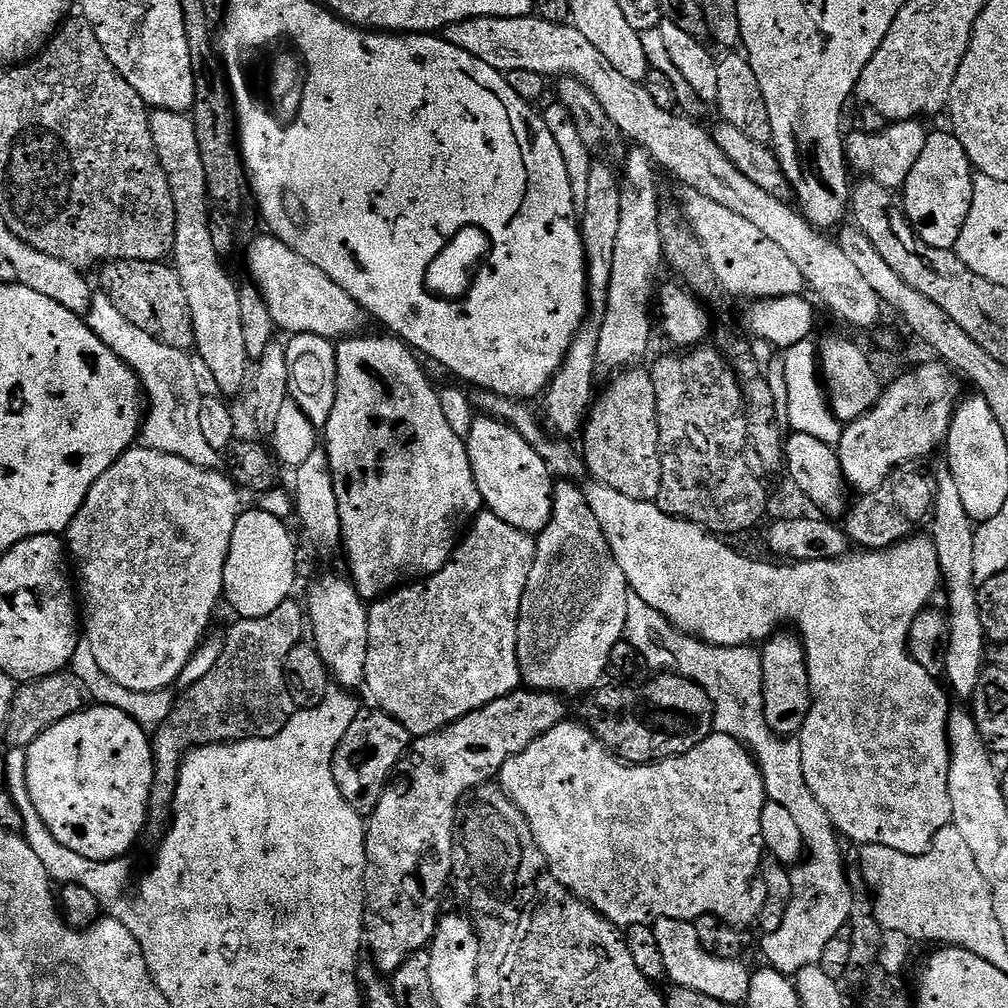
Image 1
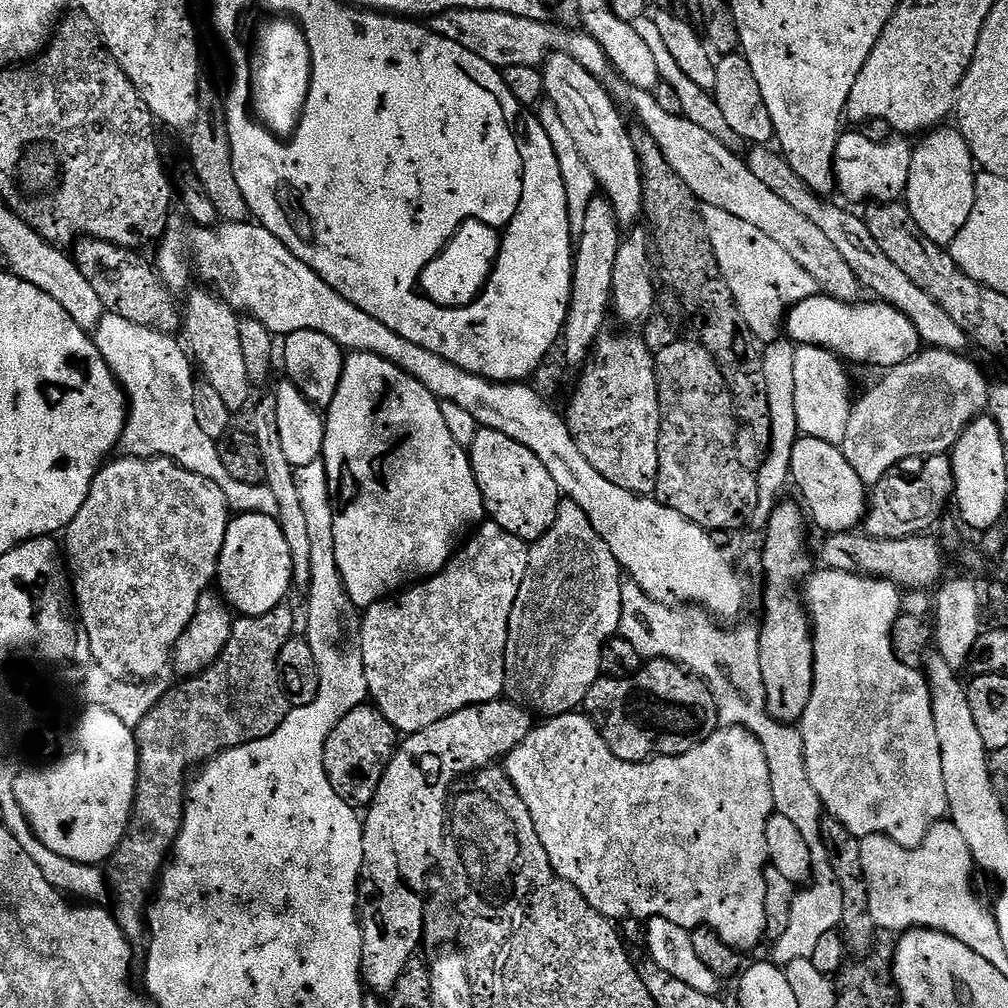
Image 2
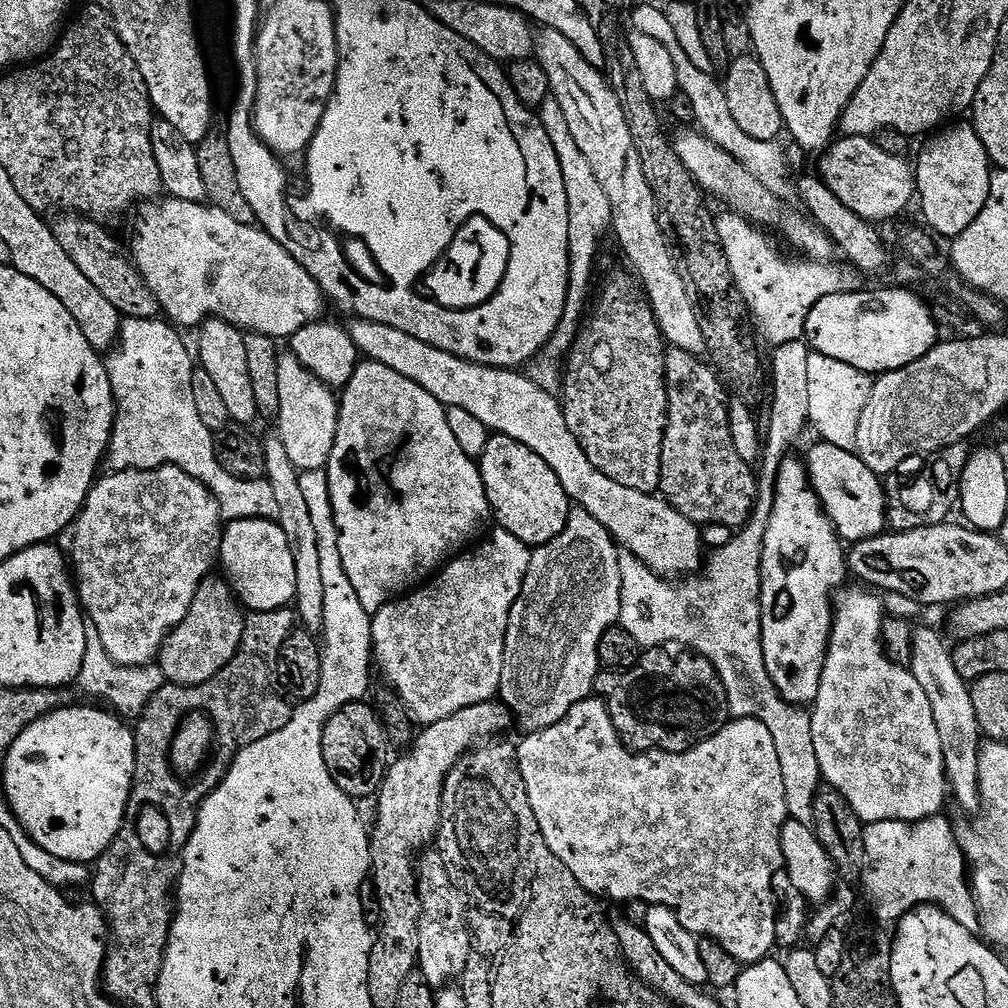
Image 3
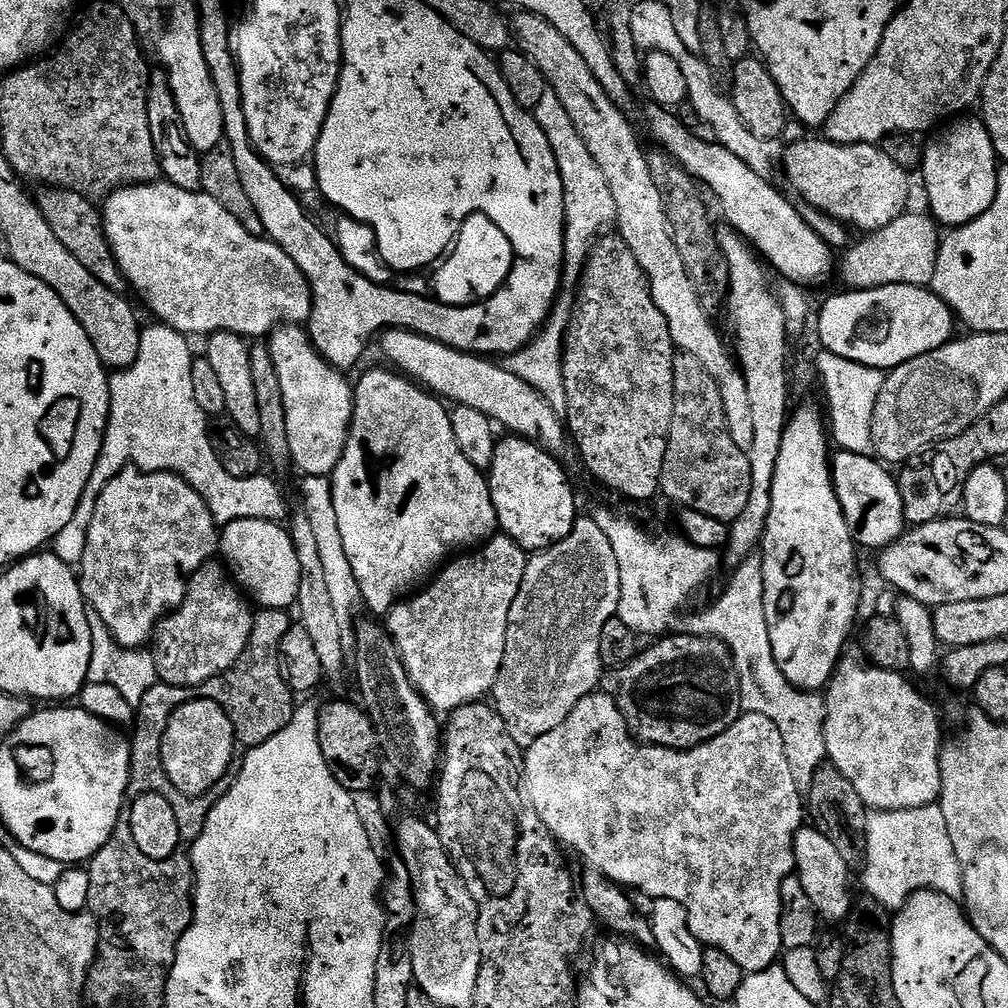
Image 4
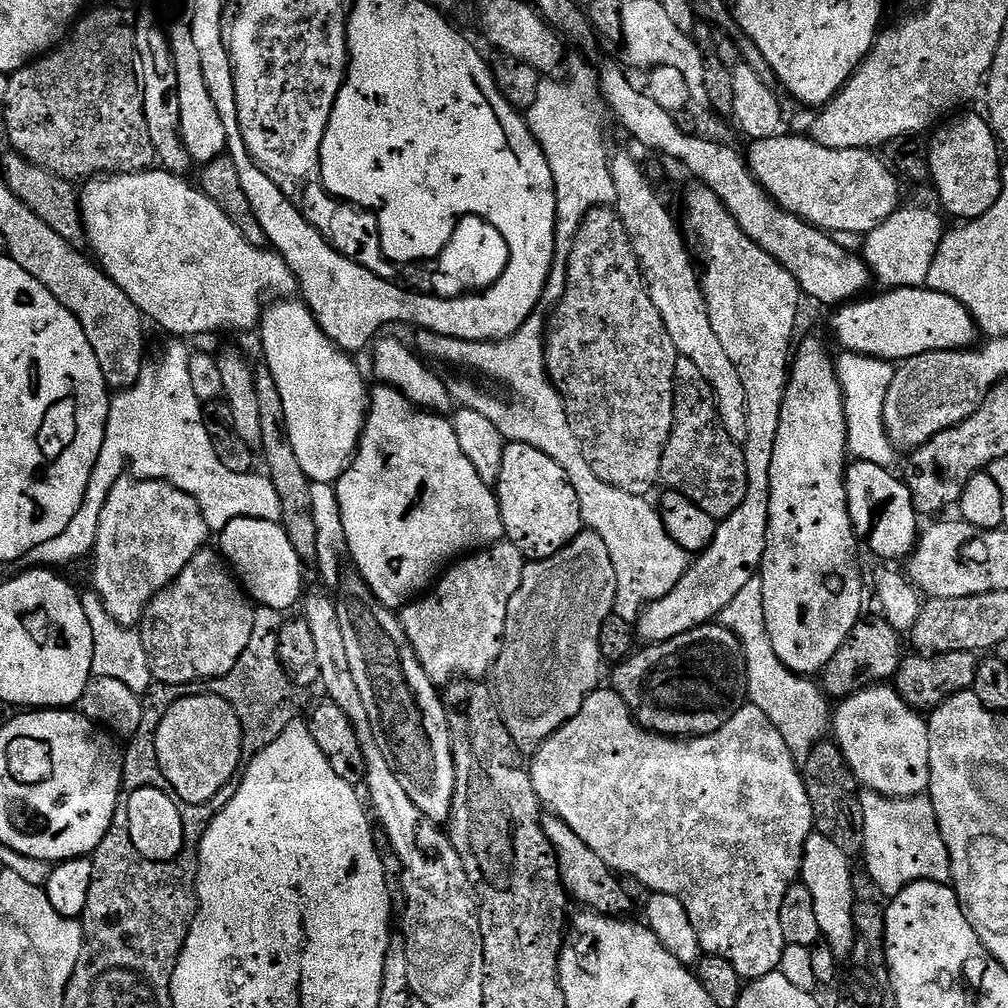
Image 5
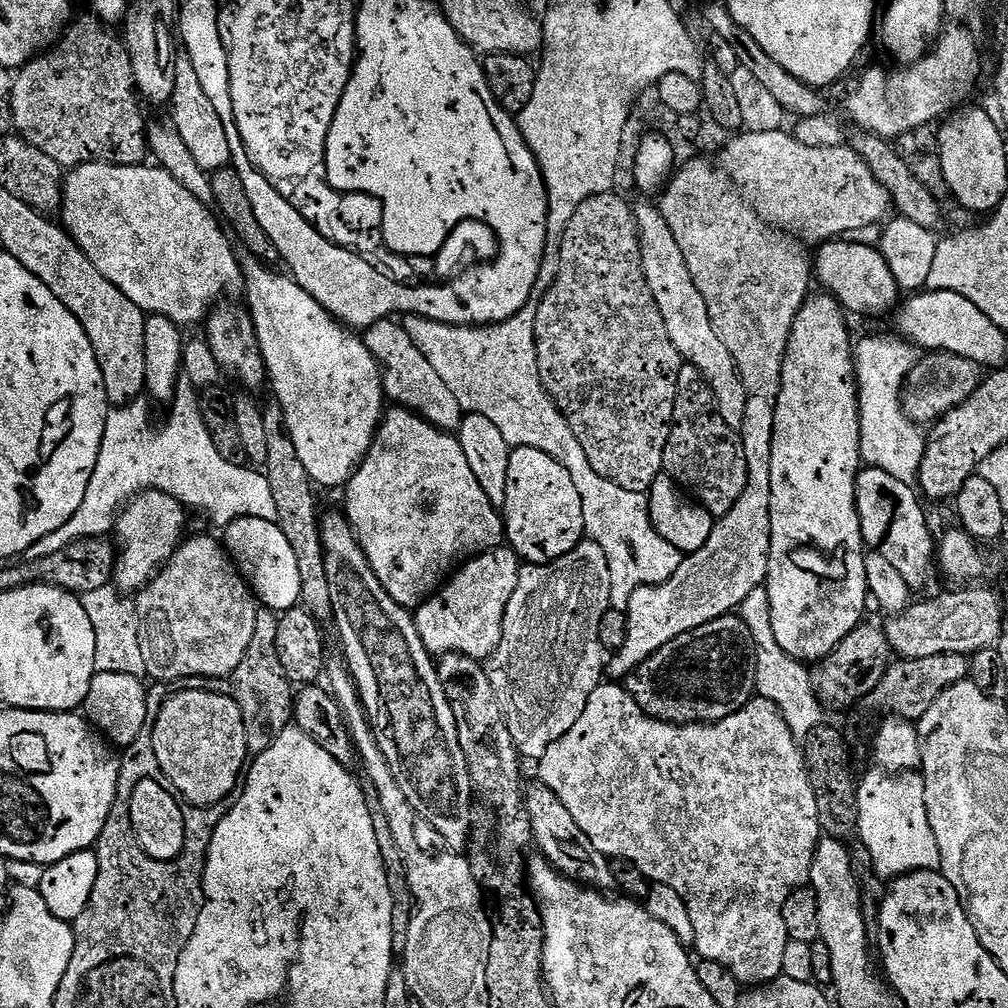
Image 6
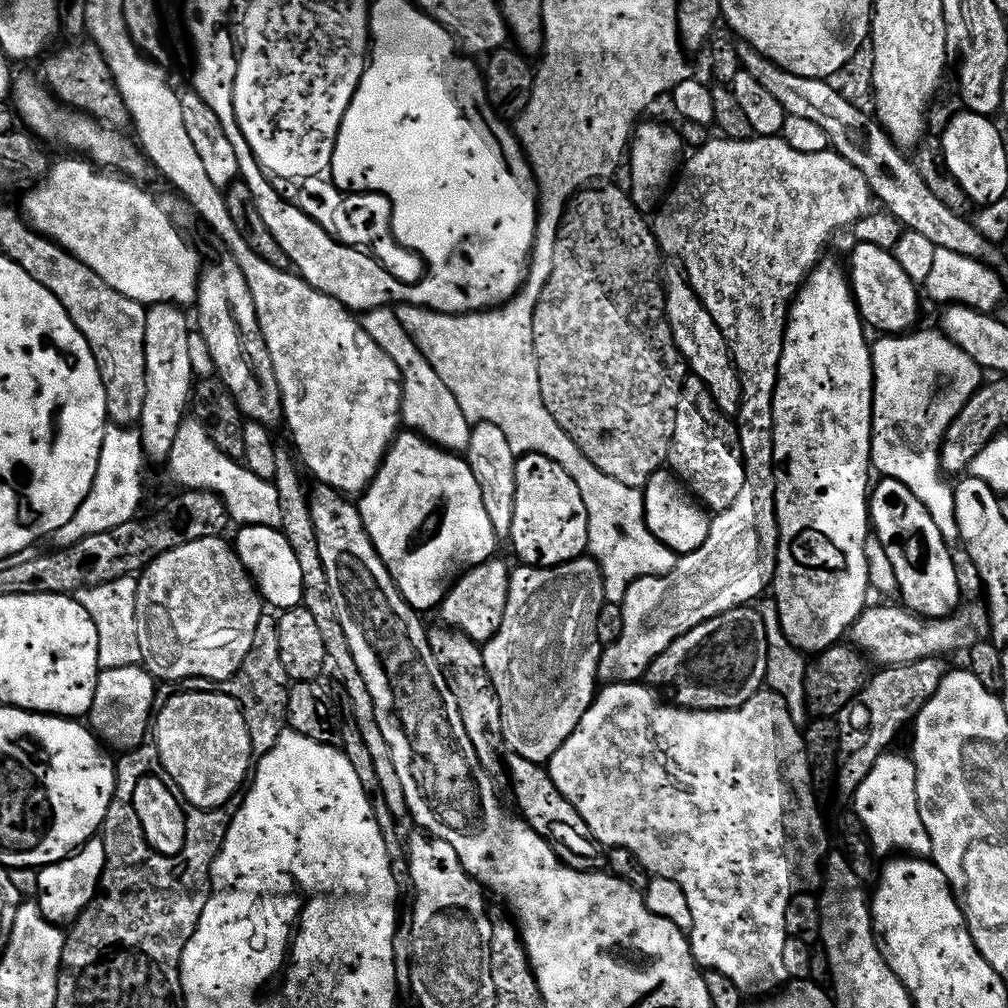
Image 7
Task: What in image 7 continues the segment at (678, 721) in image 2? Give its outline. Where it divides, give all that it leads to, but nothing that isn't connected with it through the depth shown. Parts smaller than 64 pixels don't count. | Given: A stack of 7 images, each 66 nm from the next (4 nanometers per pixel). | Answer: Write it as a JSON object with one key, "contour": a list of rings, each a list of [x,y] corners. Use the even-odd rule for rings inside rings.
{"contour":[[[745,606],[726,610],[726,614],[718,614],[702,622],[702,626],[678,638],[649,666],[647,683],[656,690],[660,690],[665,684],[673,692],[670,700],[677,708],[717,712],[740,708],[746,702],[750,702],[750,698],[754,698],[754,694],[758,694],[765,687],[768,677],[768,627],[764,625],[763,615],[754,609],[755,607]]]}

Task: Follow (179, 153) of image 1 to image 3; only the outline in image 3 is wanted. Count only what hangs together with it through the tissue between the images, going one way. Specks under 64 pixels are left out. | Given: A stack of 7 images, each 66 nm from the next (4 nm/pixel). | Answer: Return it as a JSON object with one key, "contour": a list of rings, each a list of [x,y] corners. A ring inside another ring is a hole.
{"contour":[[[209,318],[199,325],[200,341],[197,342],[195,351],[198,353],[199,367],[215,381],[216,389],[222,394],[227,407],[230,421],[236,426],[252,426],[258,420],[260,411],[258,402],[254,399],[254,390],[250,383],[249,366],[246,362],[245,333],[227,324],[225,320]],[[200,351],[200,356],[199,352]]]}

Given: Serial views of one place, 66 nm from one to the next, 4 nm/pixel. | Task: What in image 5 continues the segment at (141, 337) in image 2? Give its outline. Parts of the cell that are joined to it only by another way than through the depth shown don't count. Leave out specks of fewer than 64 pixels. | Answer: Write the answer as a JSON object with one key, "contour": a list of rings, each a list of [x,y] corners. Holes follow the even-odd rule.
{"contour":[[[168,342],[164,348],[164,353],[161,354],[160,360],[145,363],[142,374],[138,378],[138,382],[134,386],[117,391],[115,395],[111,397],[108,405],[108,421],[106,422],[106,438],[102,442],[102,454],[98,454],[98,462],[94,462],[94,470],[90,474],[90,482],[86,486],[86,494],[82,498],[82,506],[78,506],[78,514],[74,514],[74,518],[70,518],[70,526],[66,526],[66,530],[62,530],[62,534],[58,534],[58,538],[50,538],[50,542],[42,542],[42,546],[38,546],[34,550],[30,550],[21,558],[15,561],[14,568],[17,573],[28,571],[30,568],[51,568],[53,570],[59,569],[59,564],[70,564],[74,560],[84,556],[87,557],[91,553],[92,547],[96,544],[96,531],[98,530],[98,518],[102,514],[102,506],[106,506],[106,498],[110,494],[110,490],[114,486],[114,482],[119,480],[121,476],[125,475],[126,469],[135,479],[138,480],[165,480],[168,484],[178,486],[178,490],[182,490],[186,494],[190,494],[190,498],[194,498],[194,502],[198,502],[198,506],[202,510],[202,518],[206,518],[206,526],[209,533],[219,534],[227,524],[234,522],[234,518],[258,518],[259,520],[265,520],[266,522],[274,522],[280,524],[282,517],[280,511],[282,510],[282,502],[278,498],[278,490],[274,490],[272,481],[268,479],[267,475],[253,474],[252,472],[231,472],[226,470],[226,466],[222,466],[222,462],[218,462],[218,458],[214,454],[212,449],[212,443],[210,442],[210,434],[206,430],[204,425],[204,404],[194,394],[194,389],[190,384],[189,365],[192,352],[190,348],[187,348],[187,343],[184,342]]]}

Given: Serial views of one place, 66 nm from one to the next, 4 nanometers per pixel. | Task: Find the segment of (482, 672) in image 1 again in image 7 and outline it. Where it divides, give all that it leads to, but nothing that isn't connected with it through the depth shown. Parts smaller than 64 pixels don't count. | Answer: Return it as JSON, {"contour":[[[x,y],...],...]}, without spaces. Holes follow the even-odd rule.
{"contour":[[[500,558],[488,560],[482,566],[471,568],[453,584],[451,590],[444,598],[444,603],[438,609],[443,623],[450,629],[475,640],[483,646],[498,634],[502,626],[502,618],[506,614],[506,602],[508,601],[508,577],[509,565],[504,565]]]}

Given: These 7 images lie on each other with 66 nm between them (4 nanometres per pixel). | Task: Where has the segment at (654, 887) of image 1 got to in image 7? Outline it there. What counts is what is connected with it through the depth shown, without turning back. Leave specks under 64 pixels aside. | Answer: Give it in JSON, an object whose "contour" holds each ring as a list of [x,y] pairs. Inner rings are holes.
{"contour":[[[647,683],[609,684],[601,687],[592,701],[590,710],[578,722],[578,730],[566,738],[566,742],[552,755],[546,767],[554,786],[582,814],[582,822],[590,826],[590,834],[605,849],[625,848],[642,862],[644,869],[653,877],[661,876],[670,882],[676,882],[690,902],[692,931],[690,943],[696,963],[701,969],[726,974],[734,986],[745,994],[751,992],[777,991],[789,979],[786,966],[782,963],[782,950],[790,939],[786,930],[786,906],[795,898],[797,892],[811,889],[816,875],[822,872],[822,865],[829,855],[828,836],[824,833],[824,820],[816,809],[816,796],[812,793],[814,779],[812,768],[806,762],[804,732],[801,725],[790,714],[784,699],[777,692],[762,690],[750,698],[740,708],[718,710],[717,712],[699,712],[693,708],[677,708],[671,702],[659,700],[657,693]]]}

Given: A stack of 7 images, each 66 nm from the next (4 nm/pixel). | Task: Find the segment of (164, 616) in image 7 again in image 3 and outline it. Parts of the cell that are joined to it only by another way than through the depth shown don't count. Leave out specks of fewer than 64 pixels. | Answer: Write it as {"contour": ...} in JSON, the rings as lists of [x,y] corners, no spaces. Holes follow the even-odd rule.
{"contour":[[[216,574],[209,575],[208,579],[198,586],[194,594],[194,602],[190,602],[190,610],[186,618],[182,618],[179,626],[165,638],[164,645],[160,647],[158,666],[164,671],[165,681],[169,684],[184,684],[189,688],[214,678],[214,674],[218,674],[218,670],[228,665],[230,658],[234,658],[234,654],[240,649],[245,615],[245,609],[236,599],[236,594],[227,580]]]}

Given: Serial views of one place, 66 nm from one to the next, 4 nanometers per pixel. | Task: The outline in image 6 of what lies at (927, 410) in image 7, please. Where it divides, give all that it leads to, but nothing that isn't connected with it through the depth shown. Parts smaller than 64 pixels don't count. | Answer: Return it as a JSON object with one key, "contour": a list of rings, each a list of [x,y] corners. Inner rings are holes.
{"contour":[[[864,340],[854,348],[856,391],[860,394],[860,458],[867,467],[886,470],[898,482],[917,483],[926,436],[904,413],[904,381],[918,363],[918,352],[909,341]]]}

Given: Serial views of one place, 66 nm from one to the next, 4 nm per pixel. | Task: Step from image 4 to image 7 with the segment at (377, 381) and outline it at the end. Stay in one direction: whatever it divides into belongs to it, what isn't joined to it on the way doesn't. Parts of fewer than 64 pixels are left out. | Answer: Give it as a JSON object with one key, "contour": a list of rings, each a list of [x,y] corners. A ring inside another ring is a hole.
{"contour":[[[401,431],[393,440],[378,474],[359,497],[358,507],[378,558],[382,558],[402,598],[415,612],[427,614],[431,608],[432,611],[439,609],[453,584],[464,573],[497,555],[498,537],[490,522],[490,514],[486,514],[478,478],[474,478],[474,470],[467,459],[455,452],[444,451],[414,431]]]}

